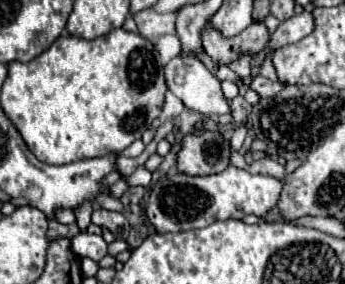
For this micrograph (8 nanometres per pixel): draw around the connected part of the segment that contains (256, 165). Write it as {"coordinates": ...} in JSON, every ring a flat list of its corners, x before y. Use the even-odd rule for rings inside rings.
{"coordinates":[[269,157,259,159,259,161,253,161,253,163,249,165,249,171,251,171,251,173,261,173,261,175,271,175,271,177,275,177,275,179,283,179,283,177,287,175,287,173,285,173,285,167,279,165,275,159,269,159]]}

